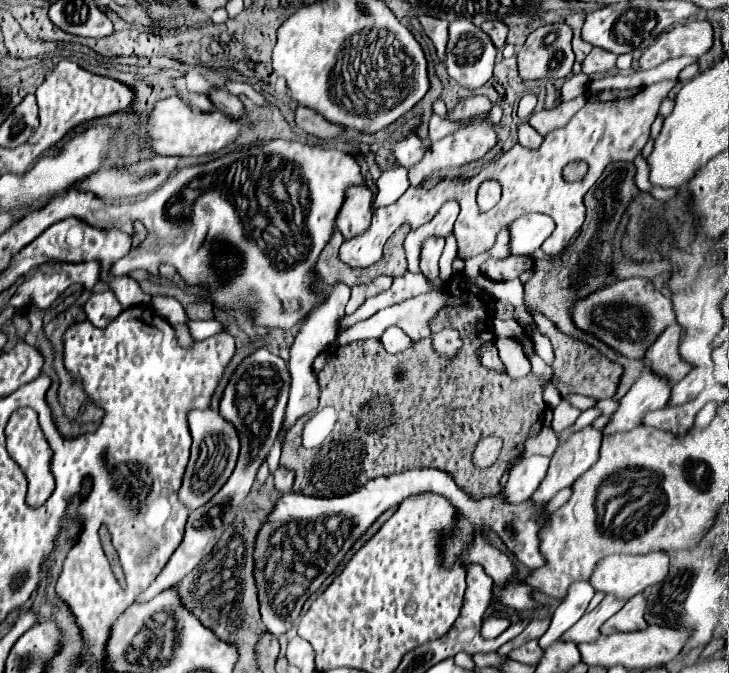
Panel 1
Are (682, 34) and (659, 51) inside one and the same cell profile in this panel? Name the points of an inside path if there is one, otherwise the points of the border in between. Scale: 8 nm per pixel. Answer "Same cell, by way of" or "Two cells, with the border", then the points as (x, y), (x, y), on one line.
Same cell, by way of (667, 42)

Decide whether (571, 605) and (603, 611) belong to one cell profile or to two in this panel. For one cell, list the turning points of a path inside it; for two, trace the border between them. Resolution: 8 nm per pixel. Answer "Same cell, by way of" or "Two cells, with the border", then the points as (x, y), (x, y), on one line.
Two cells, with the border (561, 639), (564, 632), (567, 632), (574, 626), (587, 611)

